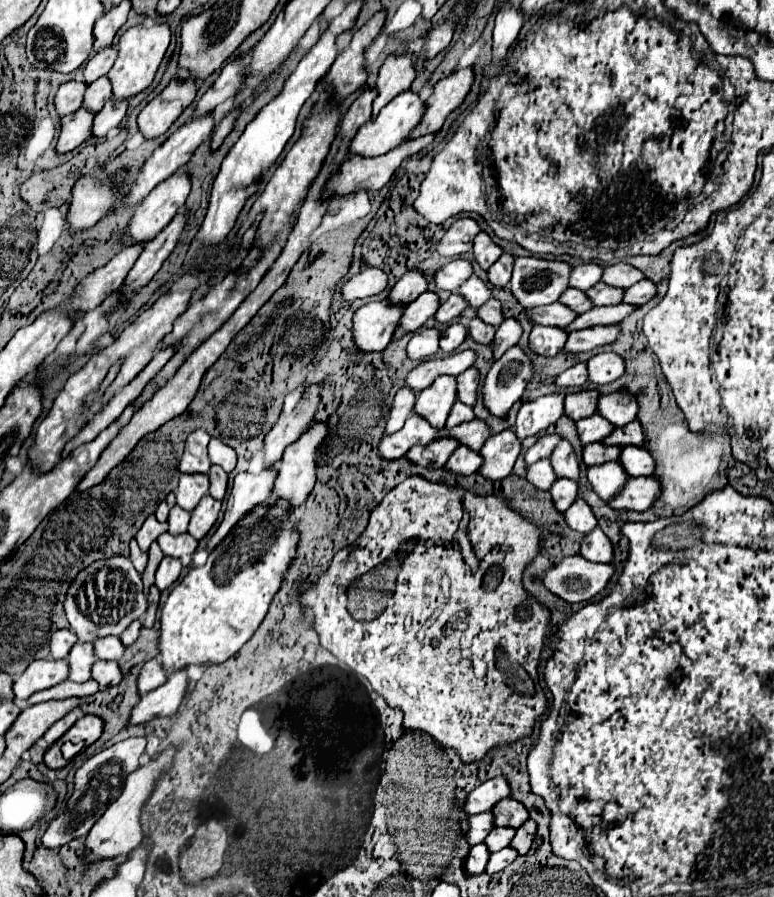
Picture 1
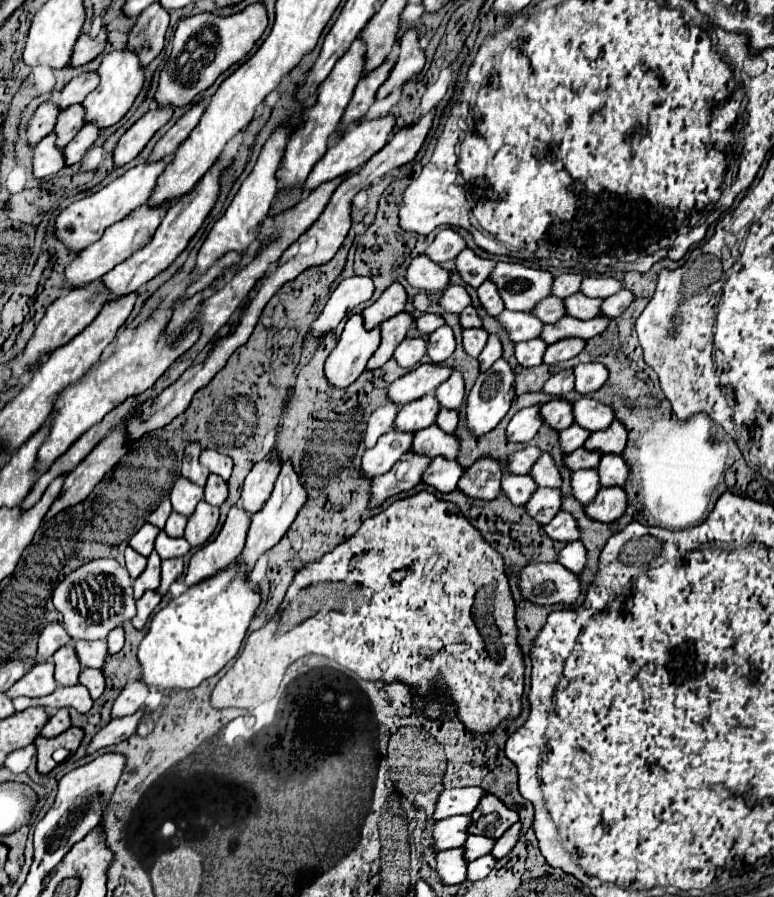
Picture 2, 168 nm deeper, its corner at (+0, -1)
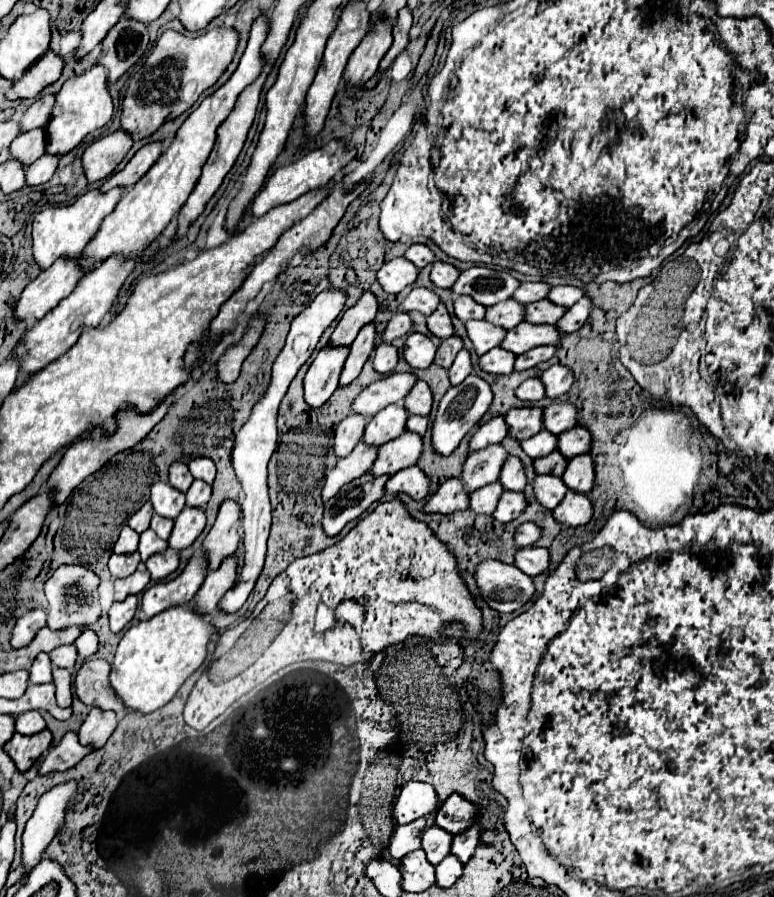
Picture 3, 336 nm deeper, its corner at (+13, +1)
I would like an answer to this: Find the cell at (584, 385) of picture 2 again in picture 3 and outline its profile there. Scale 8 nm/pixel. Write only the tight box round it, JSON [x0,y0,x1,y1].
[540,365,574,399]

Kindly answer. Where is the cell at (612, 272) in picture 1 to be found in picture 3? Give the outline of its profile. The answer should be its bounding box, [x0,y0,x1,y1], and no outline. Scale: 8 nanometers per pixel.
[548,285,584,307]

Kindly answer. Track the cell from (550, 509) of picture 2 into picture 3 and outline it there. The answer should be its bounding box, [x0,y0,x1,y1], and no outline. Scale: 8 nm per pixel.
[494,491,526,523]

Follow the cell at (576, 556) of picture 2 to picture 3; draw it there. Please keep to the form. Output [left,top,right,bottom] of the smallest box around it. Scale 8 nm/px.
[516,547,550,575]

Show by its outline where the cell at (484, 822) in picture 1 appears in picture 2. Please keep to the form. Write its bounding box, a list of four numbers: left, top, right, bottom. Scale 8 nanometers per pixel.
[431,815,471,851]

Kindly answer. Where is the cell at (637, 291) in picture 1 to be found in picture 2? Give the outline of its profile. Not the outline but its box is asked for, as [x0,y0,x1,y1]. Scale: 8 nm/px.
[599,289,633,319]

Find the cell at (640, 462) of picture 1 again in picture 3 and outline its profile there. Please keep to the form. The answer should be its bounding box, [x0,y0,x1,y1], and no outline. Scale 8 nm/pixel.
[562,455,596,493]

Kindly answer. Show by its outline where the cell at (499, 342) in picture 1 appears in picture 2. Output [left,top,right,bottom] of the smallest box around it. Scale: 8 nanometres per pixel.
[477,335,501,373]

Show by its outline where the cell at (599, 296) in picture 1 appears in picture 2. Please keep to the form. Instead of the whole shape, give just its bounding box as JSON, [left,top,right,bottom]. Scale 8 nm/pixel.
[563,293,603,321]

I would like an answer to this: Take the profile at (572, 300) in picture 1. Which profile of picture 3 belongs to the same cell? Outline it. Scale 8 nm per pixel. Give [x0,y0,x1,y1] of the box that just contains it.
[486,299,526,329]

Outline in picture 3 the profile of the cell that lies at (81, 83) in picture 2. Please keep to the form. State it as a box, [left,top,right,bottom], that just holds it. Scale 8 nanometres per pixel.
[20,93,56,131]

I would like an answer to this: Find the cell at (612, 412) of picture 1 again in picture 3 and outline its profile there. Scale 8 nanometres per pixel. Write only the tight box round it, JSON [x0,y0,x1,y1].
[544,401,578,433]

